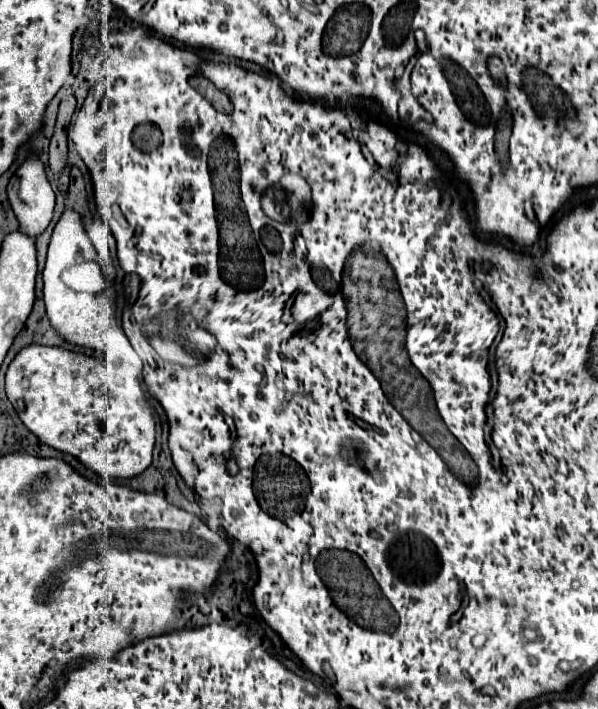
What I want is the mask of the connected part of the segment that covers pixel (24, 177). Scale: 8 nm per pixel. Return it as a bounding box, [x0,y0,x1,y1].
[7,156,55,238]

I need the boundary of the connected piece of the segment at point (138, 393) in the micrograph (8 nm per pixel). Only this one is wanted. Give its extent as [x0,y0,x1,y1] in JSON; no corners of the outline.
[5,344,156,480]

